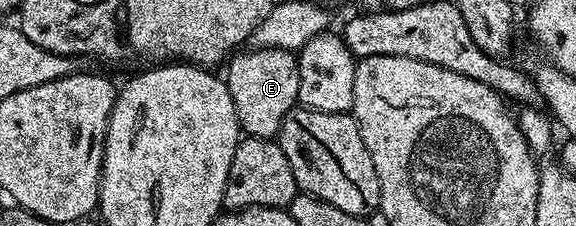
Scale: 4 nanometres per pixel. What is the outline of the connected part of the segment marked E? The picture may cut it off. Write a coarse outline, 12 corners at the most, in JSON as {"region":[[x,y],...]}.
{"region":[[296,52],[226,64],[242,134],[275,139],[299,101]]}

